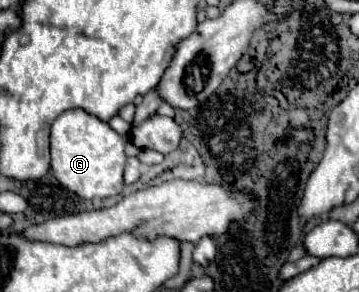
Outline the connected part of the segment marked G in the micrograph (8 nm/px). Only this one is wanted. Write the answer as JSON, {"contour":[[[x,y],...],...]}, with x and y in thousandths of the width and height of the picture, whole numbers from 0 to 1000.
{"contour":[[[201,370],[173,384],[145,425],[139,582],[178,644],[212,658],[234,685],[329,671],[345,644],[340,623],[340,589],[351,555],[345,500],[351,473],[323,445],[312,445],[301,418],[284,418],[279,404],[228,370]]]}

